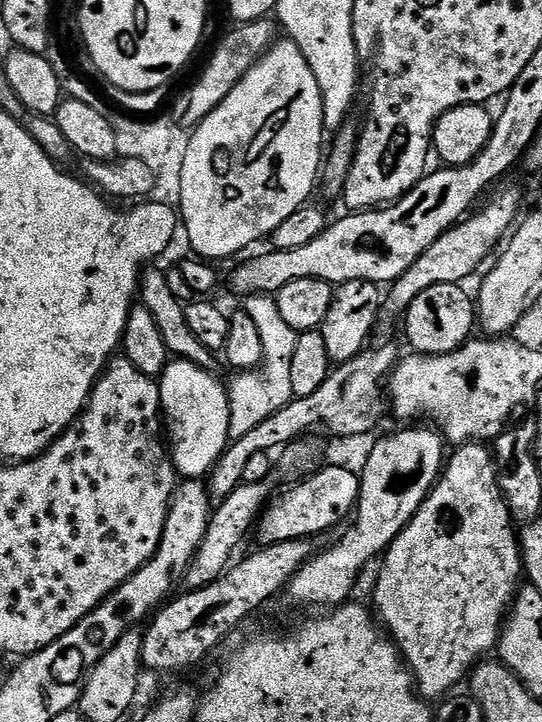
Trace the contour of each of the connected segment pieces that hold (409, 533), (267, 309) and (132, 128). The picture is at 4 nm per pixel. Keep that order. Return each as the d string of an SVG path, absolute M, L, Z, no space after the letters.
M480 442L462 444L453 451L456 452L453 456L451 453L447 457L446 467L432 493L384 553L384 565L376 580L375 615L378 620L380 615L379 623L392 631L391 643L396 645L412 673L417 693L429 702L447 697L456 690L451 688L458 687L463 680L465 683L473 667L491 653L488 652L491 648L493 651L497 647L506 613L522 584L518 532L496 481L493 453L484 447Z
M271 295L249 296L246 310L250 318L254 318L254 326L258 326L258 334L262 338L262 354L264 363L258 370L244 370L227 385L230 402L230 437L232 440L242 438L254 430L254 426L262 426L266 418L278 414L294 398L290 386L290 362L294 359L294 346L297 332L282 319L278 306Z
M129 118L116 130L116 151L123 158L138 158L138 162L150 166L154 173L154 190L151 199L167 208L179 209L182 198L182 166L185 165L189 133L176 127L171 119L135 120Z

